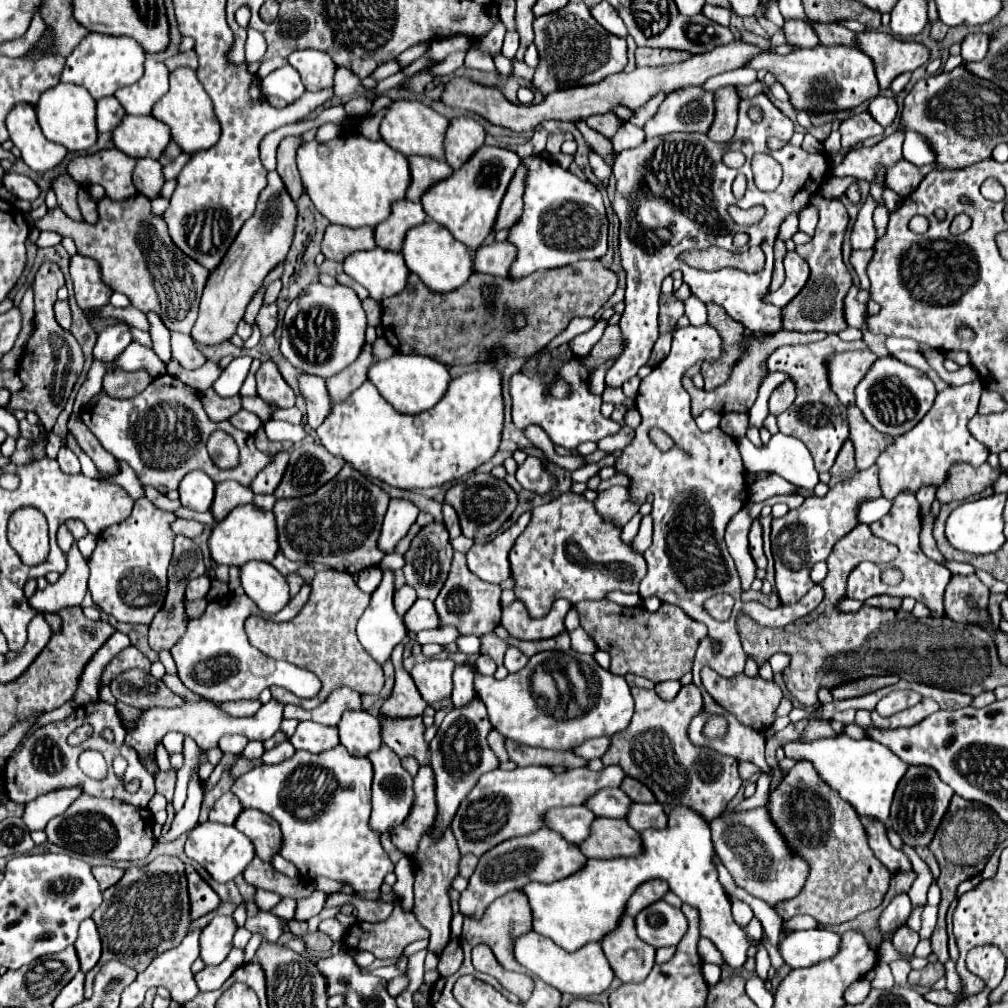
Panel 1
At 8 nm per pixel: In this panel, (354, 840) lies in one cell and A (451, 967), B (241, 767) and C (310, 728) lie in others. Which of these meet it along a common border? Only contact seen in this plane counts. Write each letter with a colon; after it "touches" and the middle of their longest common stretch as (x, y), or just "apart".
A: apart
B: touches (250, 769)
C: touches (317, 752)

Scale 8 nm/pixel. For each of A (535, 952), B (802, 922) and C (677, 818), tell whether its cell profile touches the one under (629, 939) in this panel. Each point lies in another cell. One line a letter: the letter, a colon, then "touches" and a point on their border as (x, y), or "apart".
A: touches (608, 961)
B: apart
C: touches (614, 930)

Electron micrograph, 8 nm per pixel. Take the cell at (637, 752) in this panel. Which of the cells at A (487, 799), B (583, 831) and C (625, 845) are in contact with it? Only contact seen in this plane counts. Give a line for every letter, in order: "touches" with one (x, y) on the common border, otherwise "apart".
A: touches (617, 765)
B: apart
C: apart

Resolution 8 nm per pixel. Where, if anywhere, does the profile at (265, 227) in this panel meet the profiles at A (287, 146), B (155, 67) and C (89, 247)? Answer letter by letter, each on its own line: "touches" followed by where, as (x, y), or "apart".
A: touches (284, 186)
B: apart
C: touches (199, 303)

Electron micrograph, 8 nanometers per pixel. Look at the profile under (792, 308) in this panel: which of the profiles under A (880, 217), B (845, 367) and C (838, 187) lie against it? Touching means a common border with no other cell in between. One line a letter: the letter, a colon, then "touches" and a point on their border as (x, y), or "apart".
A: apart
B: apart
C: touches (825, 197)

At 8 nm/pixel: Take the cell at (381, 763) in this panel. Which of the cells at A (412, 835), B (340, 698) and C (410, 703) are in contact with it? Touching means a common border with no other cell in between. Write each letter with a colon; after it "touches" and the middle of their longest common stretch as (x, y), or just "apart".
A: touches (411, 809)
B: apart
C: apart

